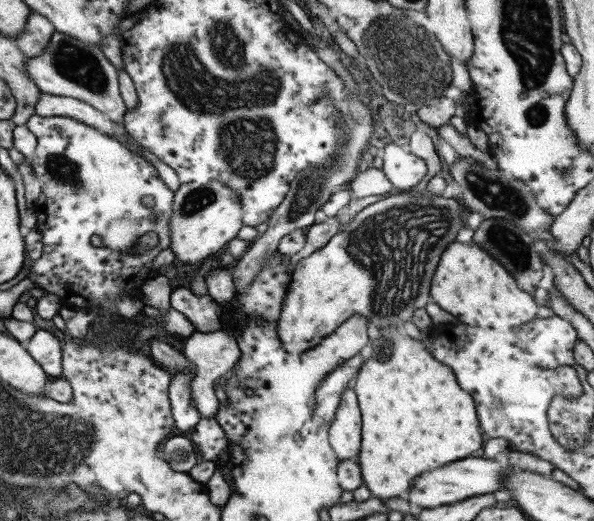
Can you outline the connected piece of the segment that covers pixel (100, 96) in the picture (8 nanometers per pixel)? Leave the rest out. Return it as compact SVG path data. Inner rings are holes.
M56 31L47 49L37 57L26 58L25 71L42 93L69 96L82 100L95 110L106 114L118 125L124 124L127 108L118 88L117 72L98 45Z

